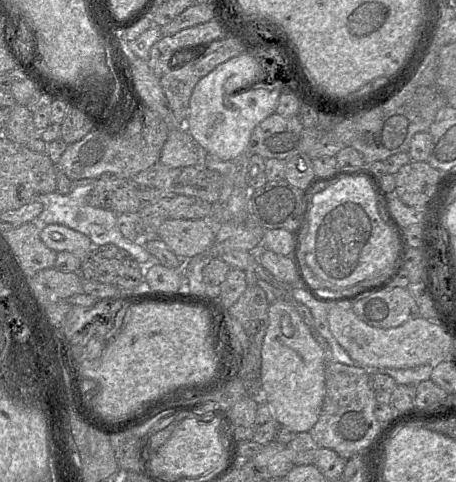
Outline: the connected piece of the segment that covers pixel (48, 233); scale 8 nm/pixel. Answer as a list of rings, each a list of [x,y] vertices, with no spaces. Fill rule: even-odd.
[[[48,224],[40,232],[42,241],[56,252],[69,251],[79,257],[87,256],[95,246],[91,239],[61,224]]]

